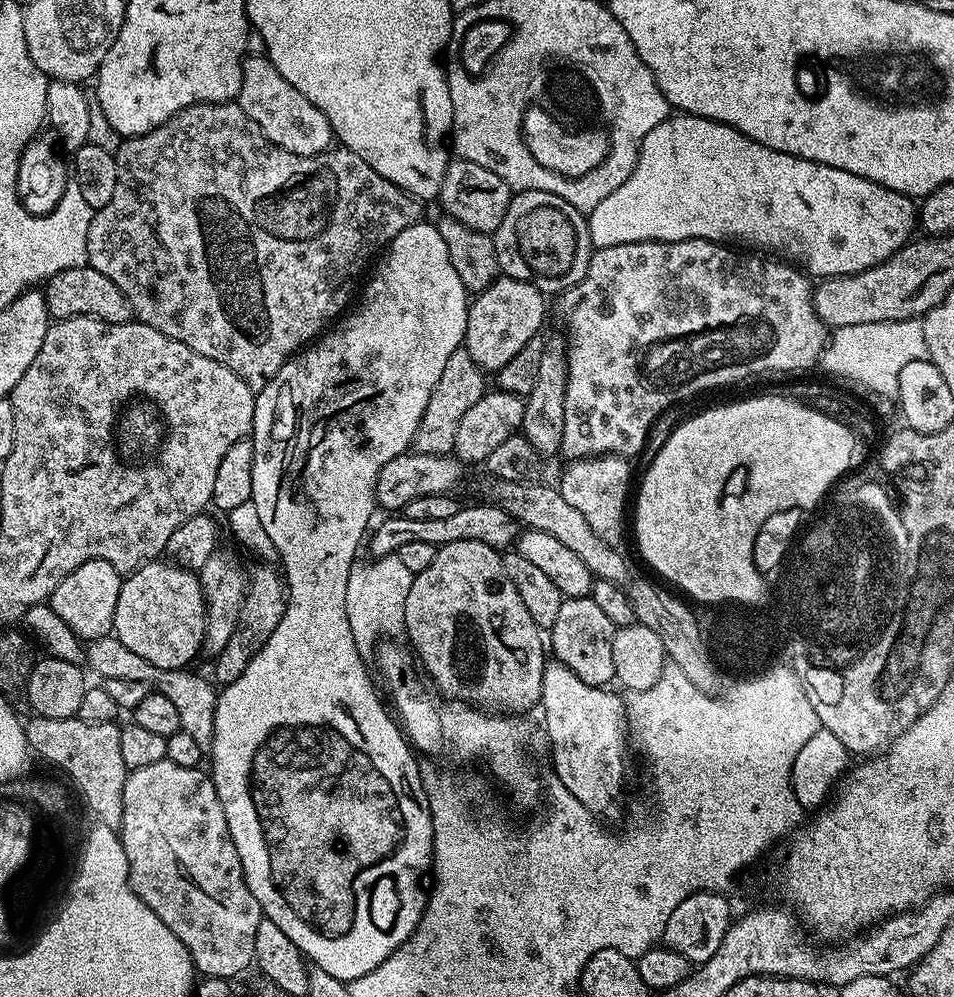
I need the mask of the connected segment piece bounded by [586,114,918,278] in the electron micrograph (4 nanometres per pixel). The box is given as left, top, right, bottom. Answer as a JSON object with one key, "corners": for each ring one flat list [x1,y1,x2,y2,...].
{"corners":[[672,114,661,124,654,126,654,130,650,130,650,134,646,134,640,147,638,162,634,166,630,178,626,178,626,182,622,182,622,186,618,186,618,190,614,190,614,194,610,194,610,198,598,202,598,206,594,206,594,210,587,213,586,219,593,249,646,242,647,240,665,242,669,240,714,240,729,246,743,246,745,249,755,250,760,254,771,254,773,257,783,258,793,265,803,265,813,277,827,278,865,272,867,268,872,268,883,260,889,260,898,249,903,248,913,239,912,231,917,231,918,228,918,208,913,197,904,196,878,182,870,182,870,178,862,178,858,174,850,174,846,170,838,170,834,166,810,162,806,158,794,154,782,154,778,150,770,150,770,146,762,146,751,140,746,134,725,124,720,124,717,120,707,120,701,116,687,114]]}

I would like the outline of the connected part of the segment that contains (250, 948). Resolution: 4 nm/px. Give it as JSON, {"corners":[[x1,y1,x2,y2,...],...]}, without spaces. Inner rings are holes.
{"corners":[[165,758,162,762,142,766,142,770,129,771,126,786,122,790,122,822,118,829,118,835,126,850,128,884,132,888,132,893,138,898,142,898,142,902,146,902,146,906,150,906,150,910,154,910,154,914,158,914,158,918,162,918,162,922,166,922,166,926,170,926,170,930,174,930,174,934,180,939,182,946,186,946,197,973,201,977,231,981,232,976,246,971,248,967,250,969,253,967,256,959,254,937,258,934,258,922,262,918,262,913,258,906,258,898,254,898,254,894,250,894,250,886,246,886,246,878,242,874,242,862,238,858,238,850,234,850,234,838,230,838,222,802,218,802,218,790,214,790,211,775,203,767,178,766]]}

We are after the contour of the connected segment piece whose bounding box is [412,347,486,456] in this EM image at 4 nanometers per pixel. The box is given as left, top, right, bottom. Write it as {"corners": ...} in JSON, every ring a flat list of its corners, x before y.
{"corners":[[461,347,454,350,454,354,450,354,450,359,446,362,446,367,442,369,442,378,438,378,430,394,430,402,426,402,422,422,418,422,418,430,412,439,412,448,422,454,449,455,466,410,470,410,470,406,474,406,474,402,478,402,478,398,484,396,486,391,484,379,485,373,476,365,474,358,470,358,466,349]]}

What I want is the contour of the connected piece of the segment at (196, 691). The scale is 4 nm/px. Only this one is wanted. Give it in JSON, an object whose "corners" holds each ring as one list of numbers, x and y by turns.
{"corners":[[109,634,97,640,89,640,86,648,88,648,89,664,87,667,89,669,92,667,100,675,100,678,104,680,131,678,134,682,145,680,155,691,166,694,166,698,170,698,170,703,178,710,180,731,192,735,197,740,198,746,202,746,204,753,211,753,218,688,209,677,208,681,206,677,199,676,198,673,192,672,193,670,188,668,159,668,154,666,150,662,146,662,146,658,141,658,139,654,132,653,127,646,122,646,122,642,118,642,115,634]]}

